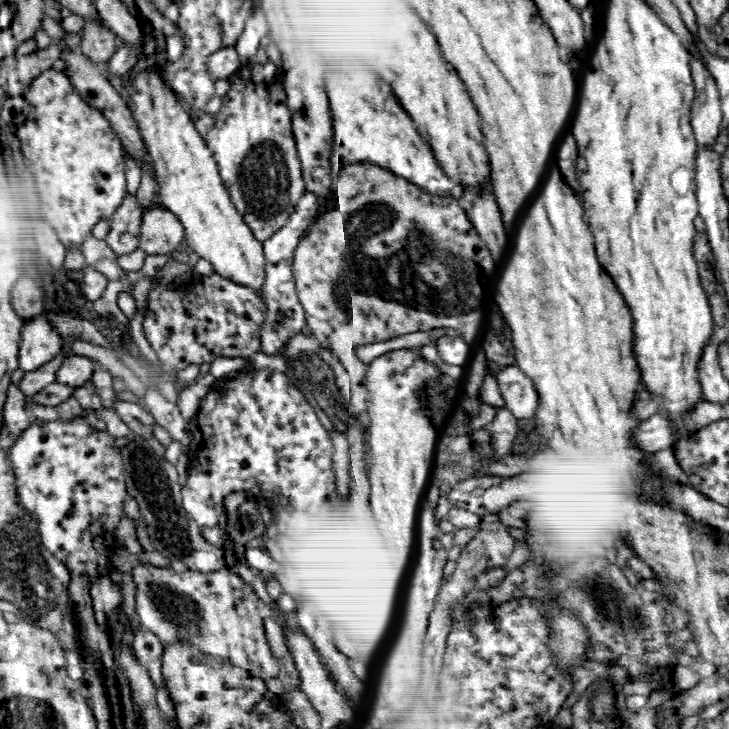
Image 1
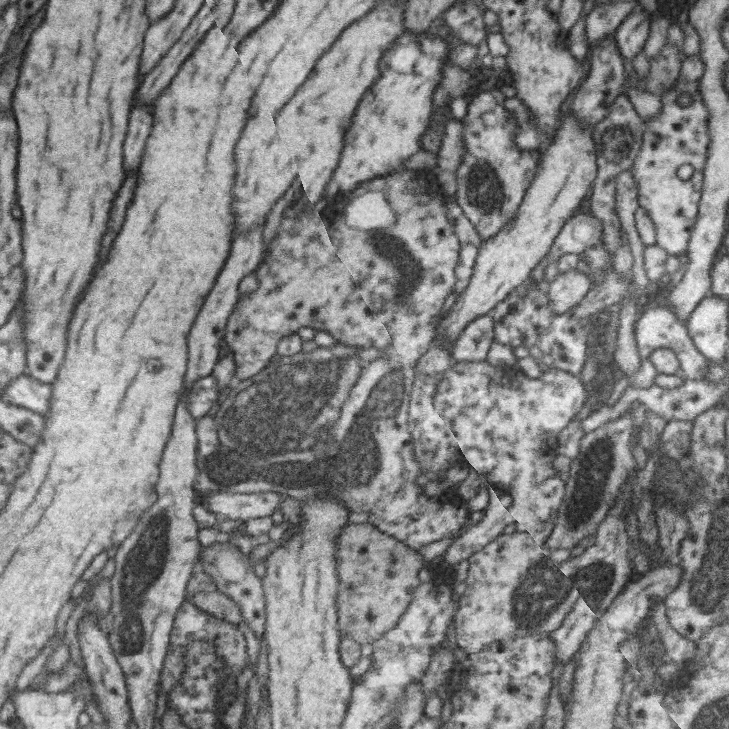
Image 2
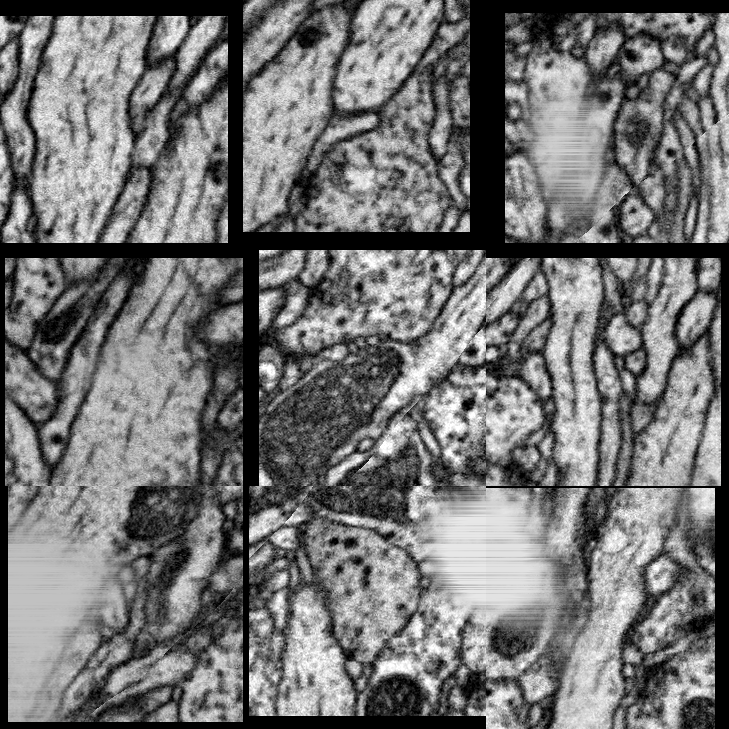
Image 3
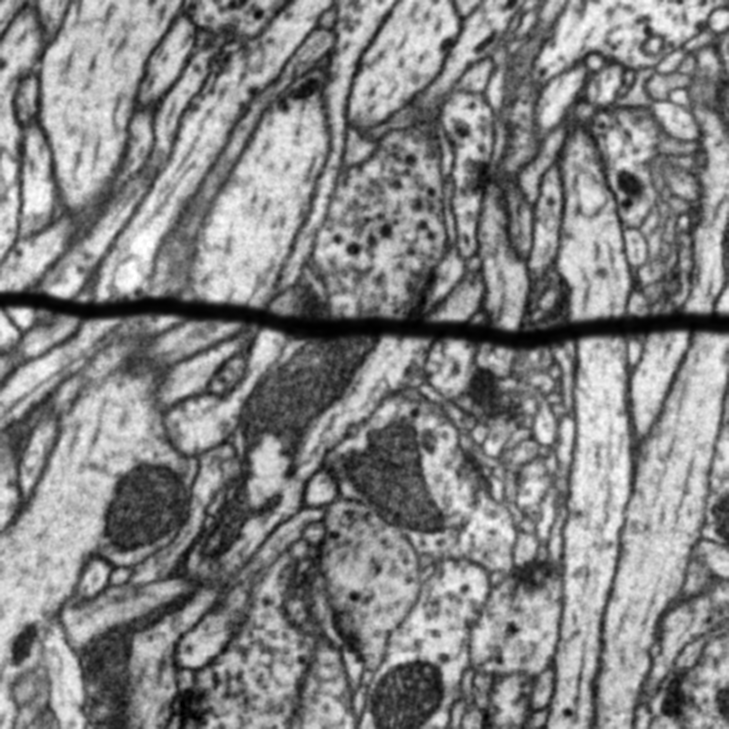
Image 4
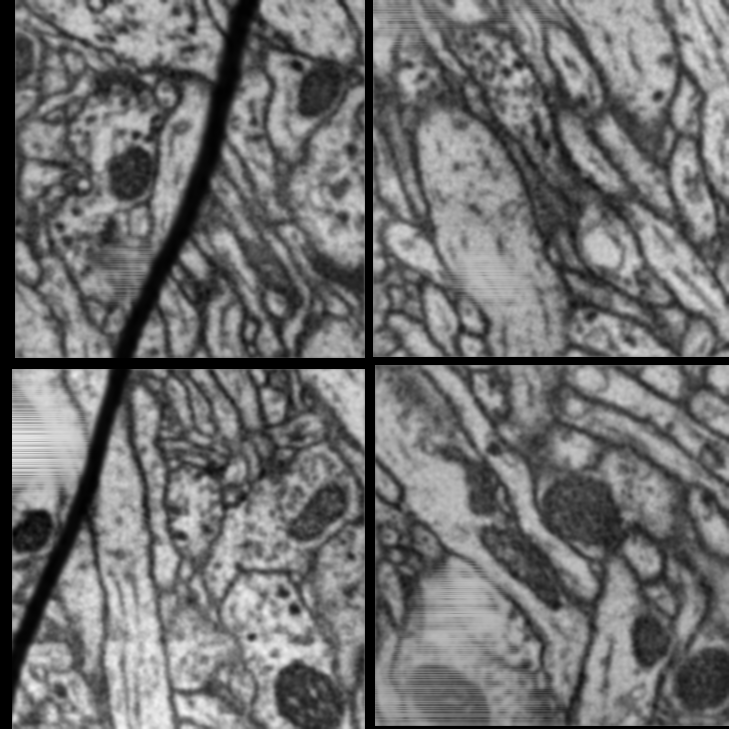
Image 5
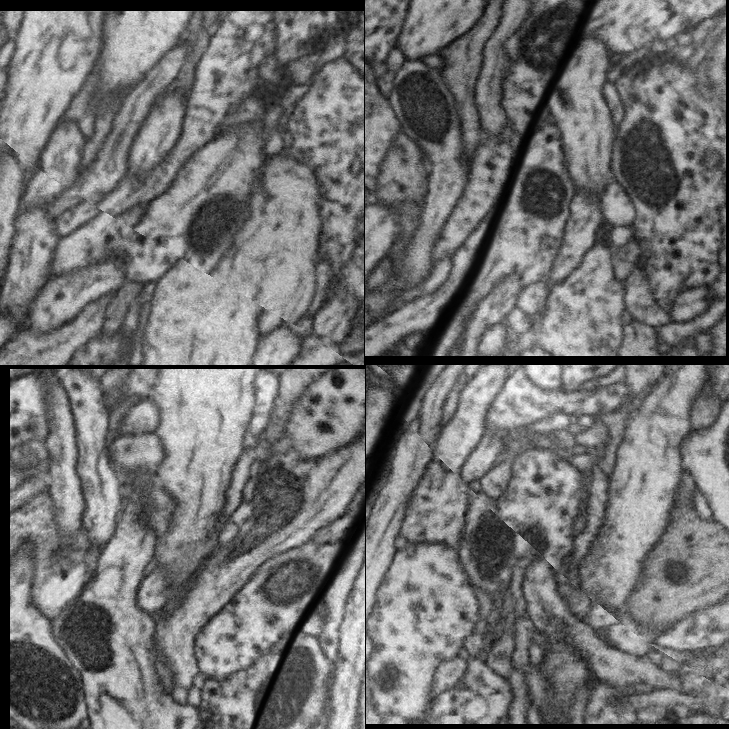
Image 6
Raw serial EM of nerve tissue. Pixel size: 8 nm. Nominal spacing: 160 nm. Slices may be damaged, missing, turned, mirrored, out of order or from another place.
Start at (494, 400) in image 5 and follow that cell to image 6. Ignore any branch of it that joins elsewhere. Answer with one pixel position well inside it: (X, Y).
(267, 382)

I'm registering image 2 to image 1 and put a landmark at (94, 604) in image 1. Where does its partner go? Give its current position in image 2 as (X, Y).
(652, 600)

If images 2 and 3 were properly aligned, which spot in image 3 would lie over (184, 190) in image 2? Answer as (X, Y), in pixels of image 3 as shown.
(188, 210)

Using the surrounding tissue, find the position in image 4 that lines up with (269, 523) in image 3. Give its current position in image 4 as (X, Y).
(253, 534)

